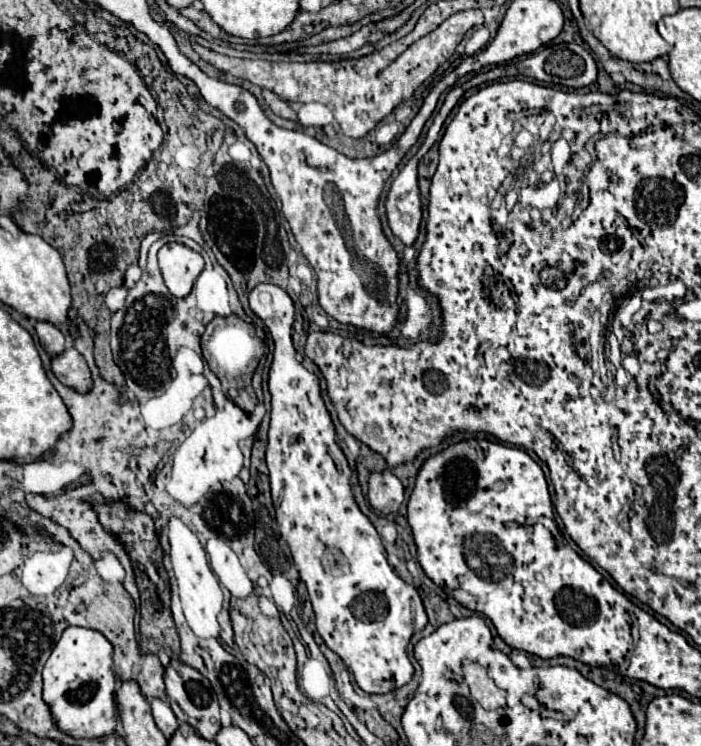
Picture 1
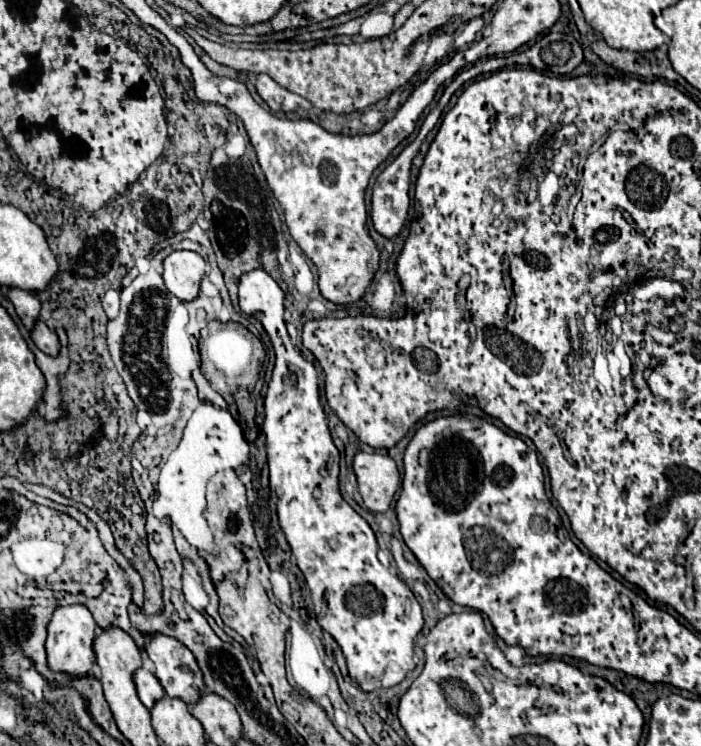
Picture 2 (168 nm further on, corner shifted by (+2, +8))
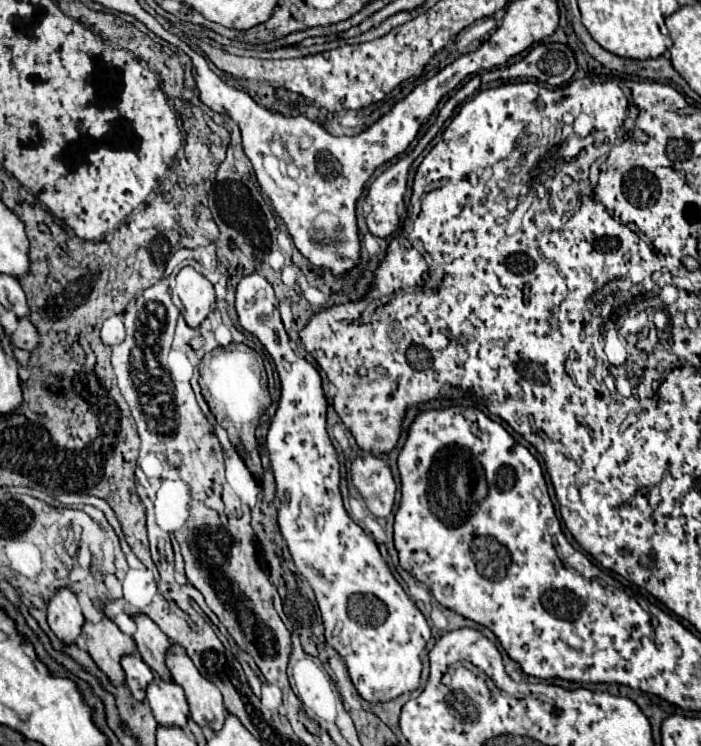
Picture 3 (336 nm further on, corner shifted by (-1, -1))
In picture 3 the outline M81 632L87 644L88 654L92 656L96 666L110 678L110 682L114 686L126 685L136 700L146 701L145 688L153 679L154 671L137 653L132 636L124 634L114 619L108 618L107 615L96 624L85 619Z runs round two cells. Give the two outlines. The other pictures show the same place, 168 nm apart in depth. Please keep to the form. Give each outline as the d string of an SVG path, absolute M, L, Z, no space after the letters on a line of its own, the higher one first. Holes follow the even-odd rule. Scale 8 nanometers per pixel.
M104 615L94 624L85 619L82 631L87 652L96 666L110 678L114 686L124 685L124 673L120 669L120 657L136 653L132 636L124 634L114 619Z
M139 653L120 657L120 669L124 673L124 685L129 687L136 700L146 701L145 688L154 677L154 671Z

